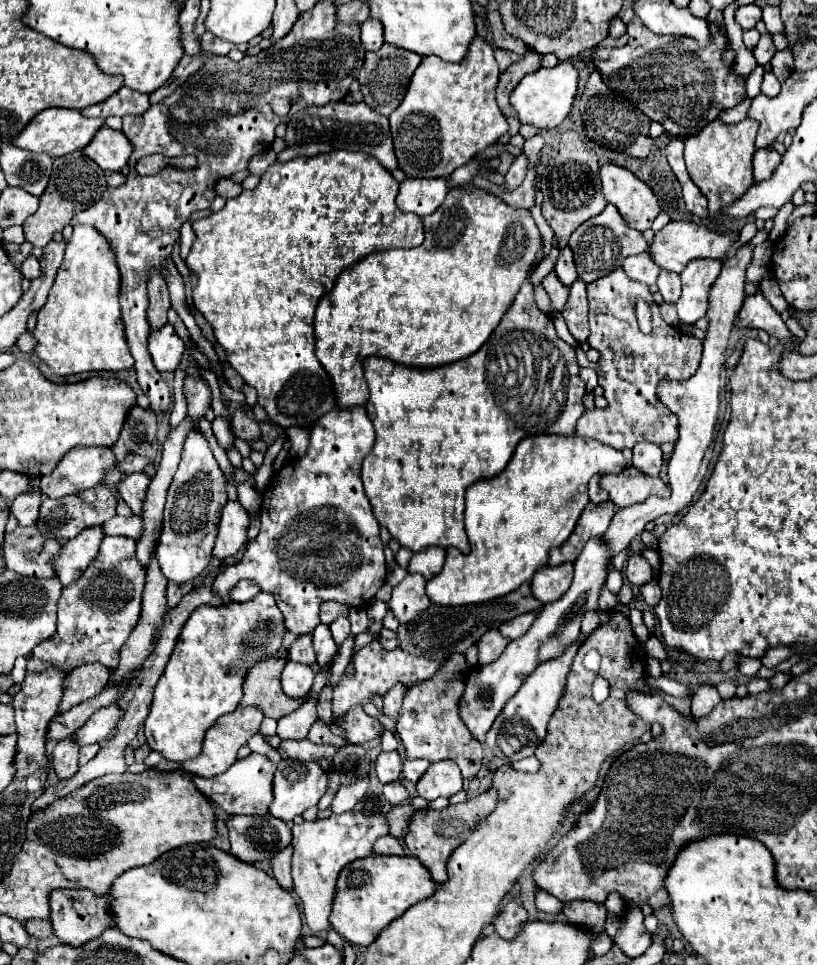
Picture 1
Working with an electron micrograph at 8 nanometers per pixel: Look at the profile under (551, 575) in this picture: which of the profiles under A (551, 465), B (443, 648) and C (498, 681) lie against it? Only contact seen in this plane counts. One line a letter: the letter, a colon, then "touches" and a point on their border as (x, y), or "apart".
A: touches (536, 571)
B: touches (534, 595)
C: touches (566, 590)

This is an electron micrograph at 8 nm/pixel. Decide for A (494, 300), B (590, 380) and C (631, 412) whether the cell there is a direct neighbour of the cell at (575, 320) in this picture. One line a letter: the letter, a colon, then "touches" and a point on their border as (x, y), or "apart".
A: apart
B: apart
C: touches (588, 312)

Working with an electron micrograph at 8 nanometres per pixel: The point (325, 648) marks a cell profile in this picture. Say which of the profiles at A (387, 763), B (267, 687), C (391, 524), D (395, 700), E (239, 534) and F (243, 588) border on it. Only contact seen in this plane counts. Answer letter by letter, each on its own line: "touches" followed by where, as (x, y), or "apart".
A: apart
B: apart
C: apart
D: apart
E: apart
F: apart

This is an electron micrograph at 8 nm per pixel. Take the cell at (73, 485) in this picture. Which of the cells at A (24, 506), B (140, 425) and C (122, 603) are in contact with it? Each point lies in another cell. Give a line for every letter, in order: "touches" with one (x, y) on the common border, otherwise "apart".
A: touches (39, 487)
B: touches (114, 455)
C: apart

